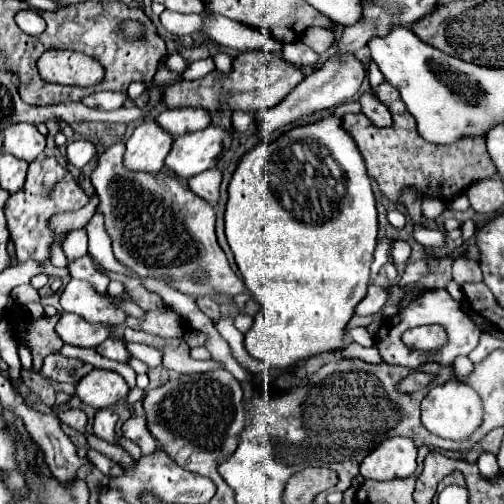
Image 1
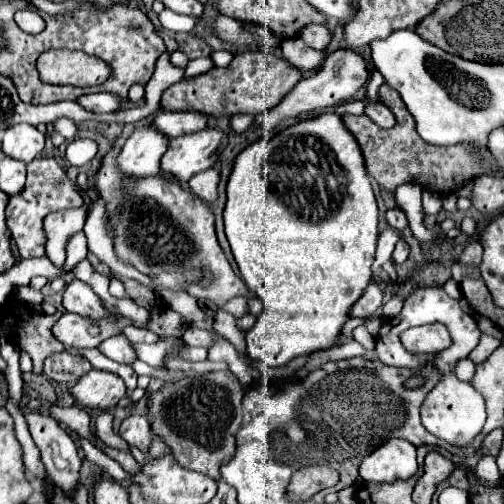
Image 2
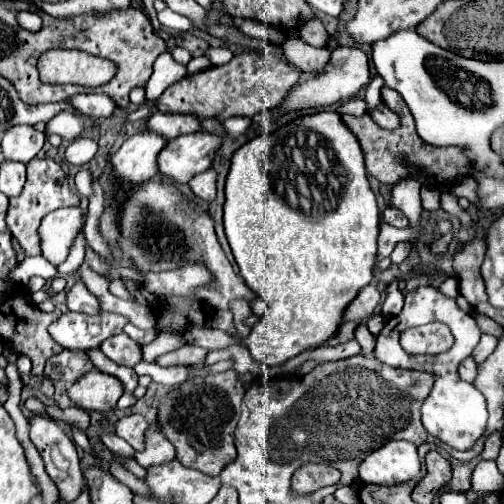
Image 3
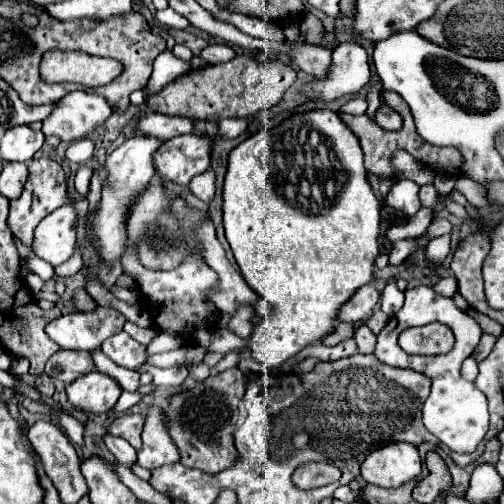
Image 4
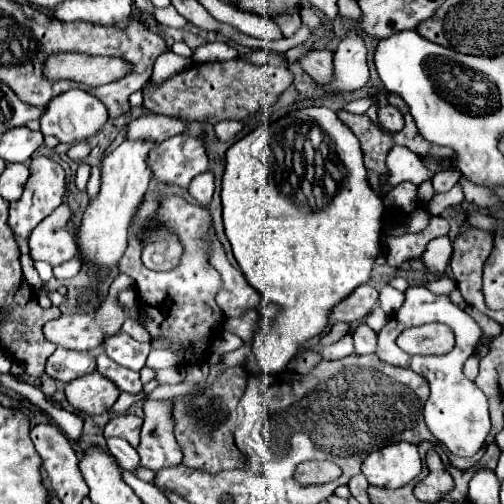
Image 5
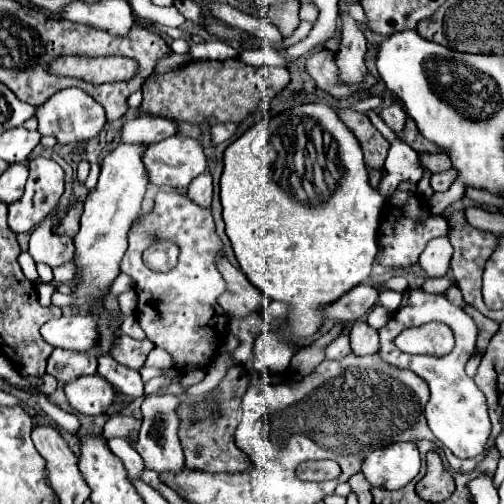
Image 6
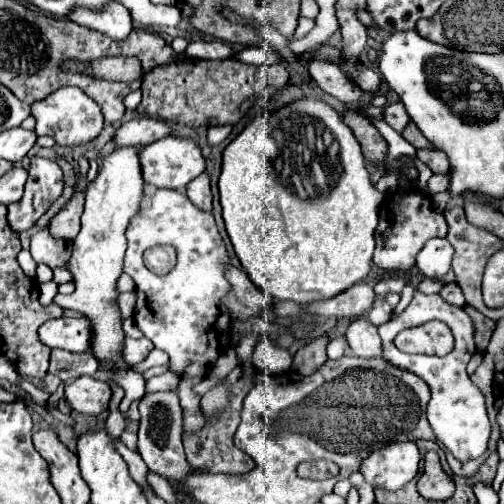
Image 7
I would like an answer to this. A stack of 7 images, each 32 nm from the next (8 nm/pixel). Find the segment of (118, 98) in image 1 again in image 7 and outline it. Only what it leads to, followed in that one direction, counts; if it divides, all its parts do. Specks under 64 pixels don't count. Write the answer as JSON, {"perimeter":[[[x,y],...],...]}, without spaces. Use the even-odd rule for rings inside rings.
{"perimeter":[[[72,86],[58,88],[56,92],[48,94],[44,100],[38,100],[30,108],[32,108],[32,116],[36,120],[34,132],[38,136],[42,136],[42,134],[52,136],[56,140],[56,144],[60,144],[60,146],[72,146],[72,148],[84,146],[84,144],[92,142],[104,126],[100,106],[90,96],[86,96],[80,88],[72,88]]]}

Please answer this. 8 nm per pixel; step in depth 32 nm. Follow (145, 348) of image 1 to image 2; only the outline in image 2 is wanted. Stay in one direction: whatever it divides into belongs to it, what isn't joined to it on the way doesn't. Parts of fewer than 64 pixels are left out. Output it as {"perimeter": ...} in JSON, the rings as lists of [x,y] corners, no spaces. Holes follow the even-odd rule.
{"perimeter":[[[162,336],[154,344],[134,344],[136,354],[140,360],[144,360],[150,366],[162,366],[162,358],[176,346],[180,346],[180,338],[176,336]]]}

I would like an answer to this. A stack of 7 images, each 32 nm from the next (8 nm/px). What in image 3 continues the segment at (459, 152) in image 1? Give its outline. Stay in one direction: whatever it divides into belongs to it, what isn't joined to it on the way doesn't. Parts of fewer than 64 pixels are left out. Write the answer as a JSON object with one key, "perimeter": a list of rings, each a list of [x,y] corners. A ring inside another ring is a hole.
{"perimeter":[[[382,88],[382,100],[384,100],[386,106],[390,106],[390,110],[394,110],[400,116],[400,128],[396,128],[396,130],[382,130],[382,128],[375,128],[375,123],[371,121],[369,116],[342,115],[343,122],[352,130],[352,134],[358,138],[358,142],[362,146],[362,152],[364,152],[366,170],[374,178],[378,178],[380,182],[386,182],[386,184],[396,184],[402,178],[406,178],[408,170],[398,164],[398,156],[400,154],[406,154],[412,166],[428,172],[428,176],[432,176],[434,182],[456,182],[458,178],[464,178],[464,176],[470,174],[468,158],[462,154],[462,148],[456,148],[456,146],[438,148],[438,146],[424,144],[424,140],[420,140],[420,136],[416,134],[416,128],[414,128],[412,114],[410,114],[408,106],[404,104],[404,100],[400,98],[398,92],[394,92],[390,88]]]}

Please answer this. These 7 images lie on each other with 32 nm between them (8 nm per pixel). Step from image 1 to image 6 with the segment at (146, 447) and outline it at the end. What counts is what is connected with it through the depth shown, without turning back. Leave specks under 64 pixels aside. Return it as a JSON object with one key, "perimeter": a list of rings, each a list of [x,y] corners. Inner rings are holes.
{"perimeter":[[[114,412],[114,414],[108,418],[106,426],[104,426],[104,436],[106,436],[106,438],[116,438],[116,436],[122,436],[122,438],[124,438],[124,436],[132,436],[132,440],[137,442],[141,423],[141,419]]]}

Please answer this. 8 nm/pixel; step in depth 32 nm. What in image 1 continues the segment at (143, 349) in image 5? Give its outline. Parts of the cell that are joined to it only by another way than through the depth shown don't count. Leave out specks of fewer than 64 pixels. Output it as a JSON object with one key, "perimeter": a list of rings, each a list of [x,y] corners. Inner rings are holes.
{"perimeter":[[[108,338],[108,340],[104,340],[96,350],[102,354],[102,356],[106,356],[106,358],[110,358],[110,360],[116,360],[116,362],[128,362],[128,358],[132,358],[132,354],[124,348],[124,340],[112,340],[112,338]]]}

